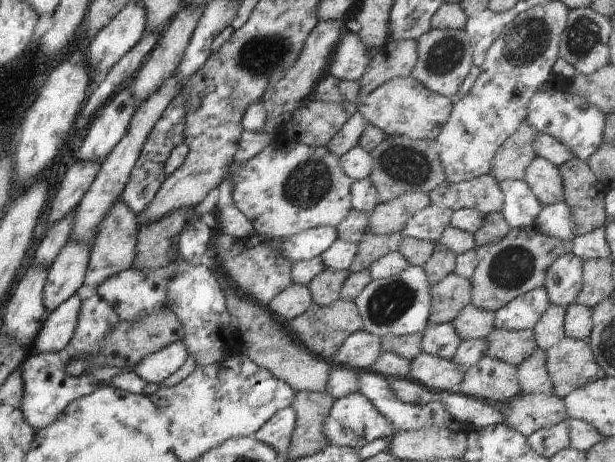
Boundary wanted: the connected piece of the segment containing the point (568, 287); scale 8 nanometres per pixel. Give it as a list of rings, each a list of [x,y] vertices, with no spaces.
[[[568,251],[547,268],[543,287],[551,304],[566,308],[574,303],[583,284],[582,266],[583,261]]]

